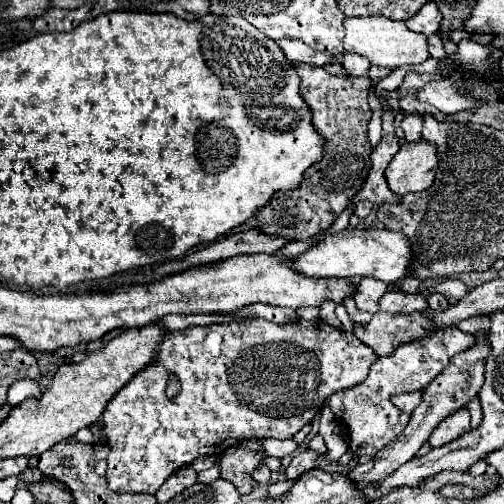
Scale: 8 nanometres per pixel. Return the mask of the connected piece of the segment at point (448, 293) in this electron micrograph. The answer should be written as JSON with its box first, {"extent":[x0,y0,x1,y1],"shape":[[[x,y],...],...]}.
{"extent":[427,278,467,300],"shape":[[[447,278],[427,290],[429,293],[443,294],[447,299],[460,300],[467,294],[467,286],[457,278]]]}

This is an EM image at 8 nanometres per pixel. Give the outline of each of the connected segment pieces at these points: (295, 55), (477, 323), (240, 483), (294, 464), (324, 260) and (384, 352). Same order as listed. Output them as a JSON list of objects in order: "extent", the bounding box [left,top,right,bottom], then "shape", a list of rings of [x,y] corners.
[{"extent":[277,40,337,66],"shape":[[[277,40],[277,44],[283,48],[287,60],[291,62],[299,62],[299,64],[315,64],[315,66],[327,66],[327,64],[335,64],[337,58],[311,50],[307,44],[303,44],[301,40]]]},{"extent":[455,316,490,334],"shape":[[[478,316],[476,318],[463,320],[463,322],[455,324],[455,328],[465,330],[465,332],[470,334],[475,334],[477,330],[485,330],[485,332],[487,332],[487,330],[490,330],[489,316]]]},{"extent":[219,446,263,496],"shape":[[[233,446],[225,450],[219,458],[219,478],[231,482],[241,496],[251,494],[257,486],[257,482],[251,478],[253,470],[263,466],[263,458],[259,452],[251,452],[243,446]]]},{"extent":[285,450,325,480],"shape":[[[305,450],[305,452],[297,454],[297,456],[293,456],[291,464],[285,468],[285,476],[291,478],[291,480],[297,480],[303,472],[315,468],[321,458],[325,458],[325,454],[319,454],[315,450]]]},{"extent":[289,228,411,284],"shape":[[[347,228],[339,234],[327,236],[317,246],[303,252],[289,266],[311,278],[363,278],[371,276],[387,284],[395,284],[409,276],[411,264],[411,240],[403,232],[395,230],[355,230]]]},{"extent":[355,312,435,358],"shape":[[[423,312],[411,314],[373,314],[371,322],[365,326],[355,324],[355,336],[367,344],[379,358],[389,356],[397,346],[421,340],[435,332],[435,324]]]}]

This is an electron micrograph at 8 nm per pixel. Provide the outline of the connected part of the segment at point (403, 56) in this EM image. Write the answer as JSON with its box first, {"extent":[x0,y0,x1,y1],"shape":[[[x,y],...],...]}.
{"extent":[343,16,429,68],"shape":[[[367,16],[367,18],[345,18],[343,26],[345,26],[345,38],[343,38],[345,52],[355,52],[359,56],[365,56],[367,60],[371,60],[371,64],[399,68],[407,64],[421,64],[429,58],[427,36],[409,32],[405,22],[391,20],[385,16]]]}

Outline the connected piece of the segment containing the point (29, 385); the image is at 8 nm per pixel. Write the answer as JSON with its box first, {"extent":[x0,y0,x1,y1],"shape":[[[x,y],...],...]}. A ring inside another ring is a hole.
{"extent":[9,380,41,406],"shape":[[[21,380],[21,382],[15,382],[11,388],[9,388],[9,404],[17,406],[29,398],[35,398],[39,400],[41,398],[41,388],[39,384],[33,384],[33,380]]]}

